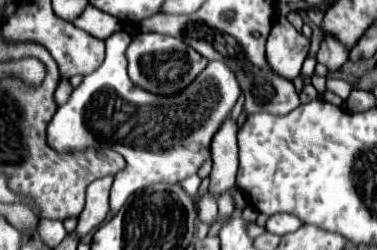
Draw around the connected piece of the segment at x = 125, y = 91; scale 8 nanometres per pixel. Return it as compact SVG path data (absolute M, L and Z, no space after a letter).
M118 31L106 39L106 59L100 65L100 69L88 75L72 91L68 103L56 111L56 115L48 125L50 147L58 151L74 151L74 149L102 145L118 151L126 159L126 167L116 173L110 191L110 213L118 213L120 207L126 203L126 199L138 189L144 189L152 183L182 183L186 177L194 175L202 167L202 163L210 157L210 141L240 97L240 85L234 73L230 73L230 69L226 69L226 65L222 65L220 61L210 61L206 69L186 89L174 95L160 97L156 93L140 89L130 81L126 73L124 53L130 41L132 37L124 31Z

